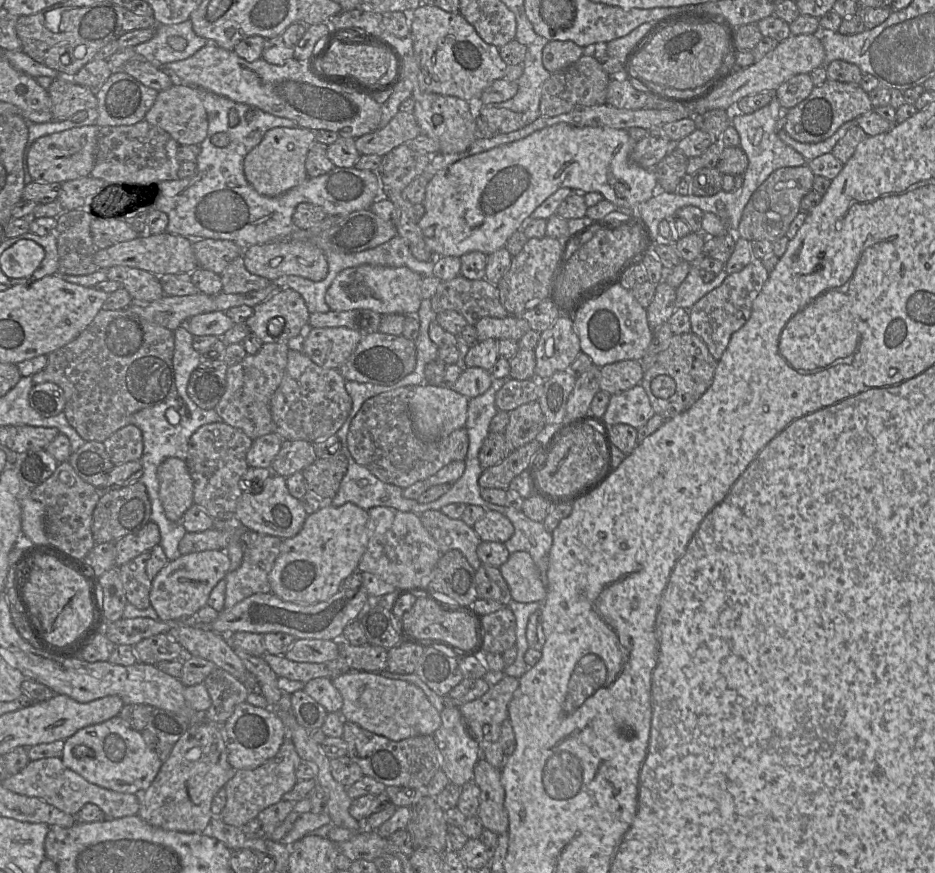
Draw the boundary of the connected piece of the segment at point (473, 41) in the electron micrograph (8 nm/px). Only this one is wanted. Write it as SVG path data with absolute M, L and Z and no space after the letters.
M421 4L410 13L410 35L413 41L413 52L418 58L419 85L428 93L454 96L477 103L488 86L497 79L504 79L507 64L501 58L499 48L487 44L460 13L450 13L435 6Z

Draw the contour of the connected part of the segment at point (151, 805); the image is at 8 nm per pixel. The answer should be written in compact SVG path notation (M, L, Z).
M207 720L195 722L177 741L149 788L135 794L139 801L137 816L164 830L207 833L214 817L212 801L235 773L227 758L224 724Z

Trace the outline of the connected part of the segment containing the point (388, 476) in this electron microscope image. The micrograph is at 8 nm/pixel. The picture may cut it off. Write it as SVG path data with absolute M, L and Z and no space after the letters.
M401 386L365 400L347 434L348 450L354 460L379 480L402 489L429 478L445 465L466 458L469 439L466 428L439 440L424 440L414 430L409 401L415 386Z

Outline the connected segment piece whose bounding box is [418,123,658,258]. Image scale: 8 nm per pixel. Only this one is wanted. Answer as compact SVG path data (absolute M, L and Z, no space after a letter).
M558 123L535 131L521 140L498 146L488 151L471 155L456 161L435 174L427 185L425 197L422 202L425 208L425 214L418 221L418 226L421 229L424 242L432 254L437 254L441 257L455 256L460 258L461 256L474 251L490 255L505 247L508 239L513 233L518 230L523 231L522 227L525 225L525 221L530 217L534 210L560 188L569 188L574 192L580 192L582 194L598 192L602 194L604 199L610 201L618 207L636 209L636 211L627 214L637 214L637 207L641 203L649 200L658 191L658 181L655 174L655 169L647 170L630 160L630 153L635 143L637 142L632 140L628 131L625 129L614 129L607 127L575 127L567 123Z

